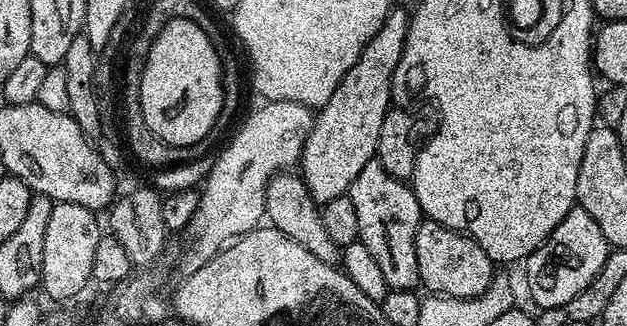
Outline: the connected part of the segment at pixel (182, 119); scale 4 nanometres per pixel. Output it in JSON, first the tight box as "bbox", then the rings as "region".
{"bbox":[140,19,223,147],"region":[[[169,19],[150,45],[150,53],[144,58],[140,101],[142,115],[150,127],[150,133],[157,135],[172,147],[192,146],[198,141],[208,139],[221,122],[223,109],[223,69],[220,67],[218,53],[206,32],[192,20]]]}

